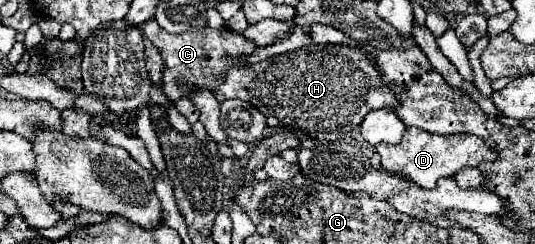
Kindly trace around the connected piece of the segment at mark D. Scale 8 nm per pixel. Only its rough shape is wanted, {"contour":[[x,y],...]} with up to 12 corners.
{"contour":[[406,128],[382,168],[422,188],[498,154],[472,134]]}

